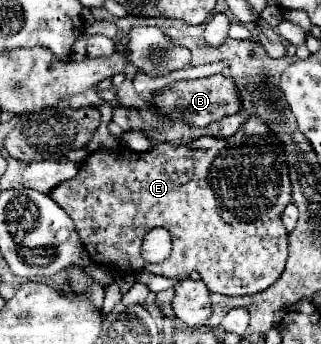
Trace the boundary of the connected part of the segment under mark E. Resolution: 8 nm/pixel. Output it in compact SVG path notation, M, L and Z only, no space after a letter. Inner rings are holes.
M250 116L240 130L230 136L230 138L214 138L214 136L204 136L200 138L200 142L192 142L192 144L180 144L180 146L172 146L170 142L160 142L154 148L150 148L148 152L132 152L128 148L122 148L118 152L92 152L78 168L78 174L66 182L62 182L60 186L56 186L52 190L52 200L74 220L76 224L76 232L80 234L84 246L88 248L94 264L98 266L106 266L114 276L124 276L124 274L132 274L138 270L146 270L158 276L178 276L178 278L186 278L190 276L192 270L202 272L202 280L206 282L210 292L218 292L218 294L226 294L226 296L246 296L246 294L256 294L256 292L264 292L266 288L270 288L284 272L286 266L286 258L288 258L288 232L282 226L282 210L290 204L292 200L292 184L288 178L288 164L286 164L286 156L284 156L284 146L278 140L278 136L270 130L270 126L266 122L262 122L262 118L258 116ZM152 228L166 228L170 232L172 238L172 252L170 252L170 260L164 260L162 264L150 264L142 258L140 254L140 246L142 240L146 236L146 232L150 232Z

